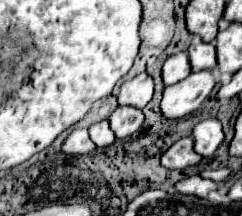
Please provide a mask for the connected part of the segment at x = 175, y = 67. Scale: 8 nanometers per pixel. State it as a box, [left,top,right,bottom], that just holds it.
[163,53,191,85]

